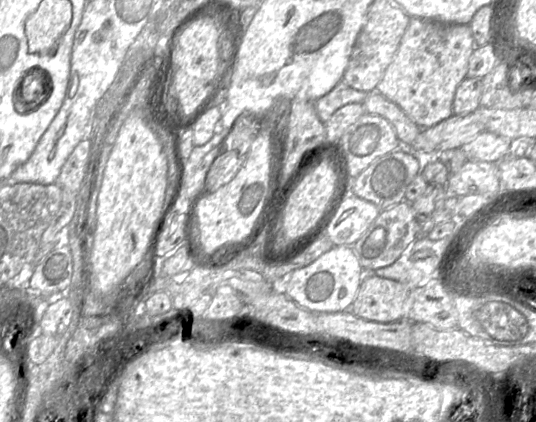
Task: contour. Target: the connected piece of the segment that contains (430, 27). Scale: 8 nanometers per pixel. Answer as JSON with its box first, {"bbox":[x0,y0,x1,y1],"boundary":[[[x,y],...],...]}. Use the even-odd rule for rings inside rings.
{"bbox":[376,17,475,128],"boundary":[[[411,17],[398,50],[376,86],[376,91],[398,105],[420,128],[432,127],[453,115],[455,91],[467,77],[468,62],[474,49],[475,40],[469,24],[444,24]]]}

